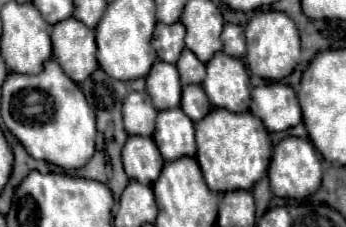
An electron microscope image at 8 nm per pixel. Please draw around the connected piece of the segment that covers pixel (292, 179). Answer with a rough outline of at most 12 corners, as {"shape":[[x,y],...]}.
{"shape":[[285,137],[267,175],[273,195],[303,199],[321,185],[307,139]]}

